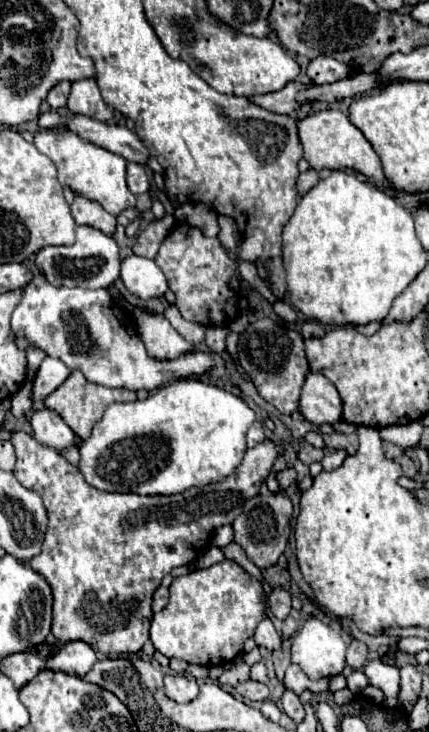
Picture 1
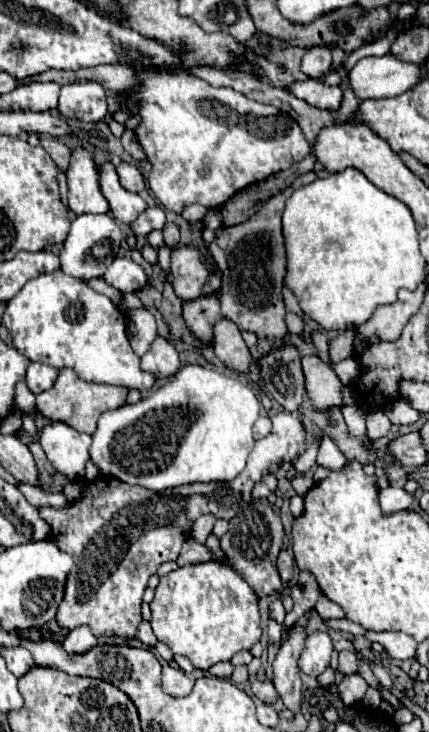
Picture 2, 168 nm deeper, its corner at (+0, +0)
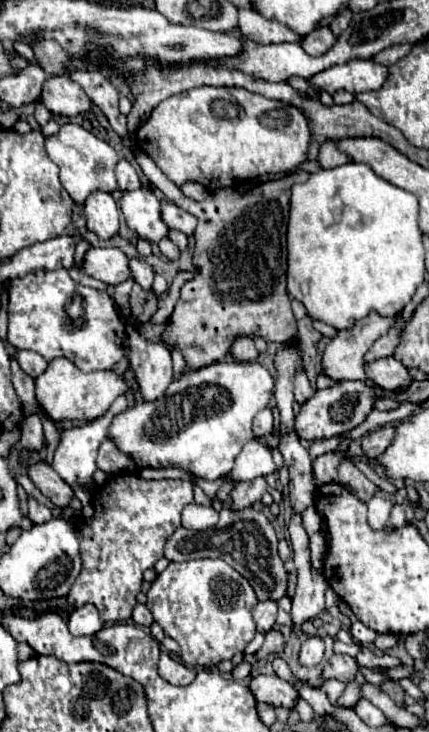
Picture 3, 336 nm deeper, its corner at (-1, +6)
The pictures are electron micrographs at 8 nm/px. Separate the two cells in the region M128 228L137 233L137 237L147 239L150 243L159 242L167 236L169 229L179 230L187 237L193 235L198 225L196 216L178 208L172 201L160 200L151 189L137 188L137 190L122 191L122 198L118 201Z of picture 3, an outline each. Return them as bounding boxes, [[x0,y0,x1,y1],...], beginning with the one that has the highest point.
[[118,189,169,243],[161,200,198,237]]

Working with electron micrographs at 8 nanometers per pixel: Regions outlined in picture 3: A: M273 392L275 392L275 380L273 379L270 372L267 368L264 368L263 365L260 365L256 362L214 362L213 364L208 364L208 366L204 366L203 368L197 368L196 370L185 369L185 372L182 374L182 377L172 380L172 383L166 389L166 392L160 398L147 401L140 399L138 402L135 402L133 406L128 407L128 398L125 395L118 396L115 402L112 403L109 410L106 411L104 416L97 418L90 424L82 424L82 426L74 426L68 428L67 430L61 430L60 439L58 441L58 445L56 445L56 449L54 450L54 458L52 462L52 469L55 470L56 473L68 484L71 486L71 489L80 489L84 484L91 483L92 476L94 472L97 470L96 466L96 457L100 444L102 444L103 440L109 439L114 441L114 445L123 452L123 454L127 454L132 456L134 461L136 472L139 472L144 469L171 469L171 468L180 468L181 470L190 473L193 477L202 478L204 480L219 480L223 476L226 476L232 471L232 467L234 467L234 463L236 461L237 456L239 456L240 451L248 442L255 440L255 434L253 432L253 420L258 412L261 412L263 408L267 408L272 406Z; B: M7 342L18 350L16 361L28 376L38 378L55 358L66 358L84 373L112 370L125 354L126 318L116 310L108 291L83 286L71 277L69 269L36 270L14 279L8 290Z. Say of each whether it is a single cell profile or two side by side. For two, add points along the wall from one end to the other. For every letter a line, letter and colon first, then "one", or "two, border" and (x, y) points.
A: two, border (129, 407), (120, 411), (110, 421), (106, 429), (106, 436)
B: two, border (18, 351), (20, 349), (35, 351), (48, 363)

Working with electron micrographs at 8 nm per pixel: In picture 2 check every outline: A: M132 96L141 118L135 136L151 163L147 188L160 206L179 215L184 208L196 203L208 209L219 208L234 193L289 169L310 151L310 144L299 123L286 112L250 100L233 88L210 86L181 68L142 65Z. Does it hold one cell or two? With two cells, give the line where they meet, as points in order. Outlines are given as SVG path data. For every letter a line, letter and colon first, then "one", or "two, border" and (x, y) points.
A: one

